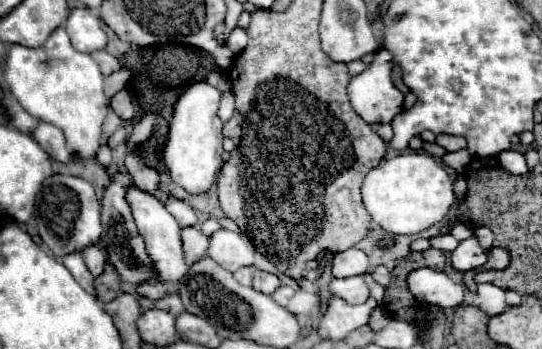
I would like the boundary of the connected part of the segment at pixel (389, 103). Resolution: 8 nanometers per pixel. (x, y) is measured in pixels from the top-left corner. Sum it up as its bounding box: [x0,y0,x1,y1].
[348,50,404,124]

